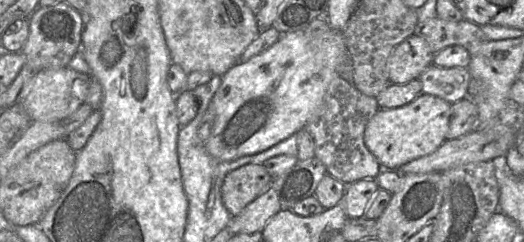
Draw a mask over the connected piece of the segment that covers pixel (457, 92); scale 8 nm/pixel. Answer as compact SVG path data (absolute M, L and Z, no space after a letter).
M432 64L419 78L423 93L437 96L452 105L467 97L471 75L468 68L443 68Z

